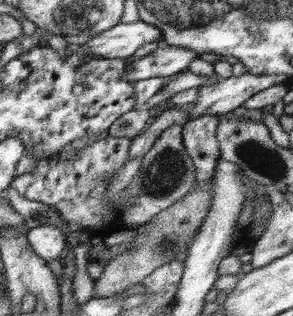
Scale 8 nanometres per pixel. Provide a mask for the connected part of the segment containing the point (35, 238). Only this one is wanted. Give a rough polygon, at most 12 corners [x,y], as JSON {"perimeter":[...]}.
{"perimeter":[[58,226],[29,229],[27,243],[45,261],[68,249]]}

